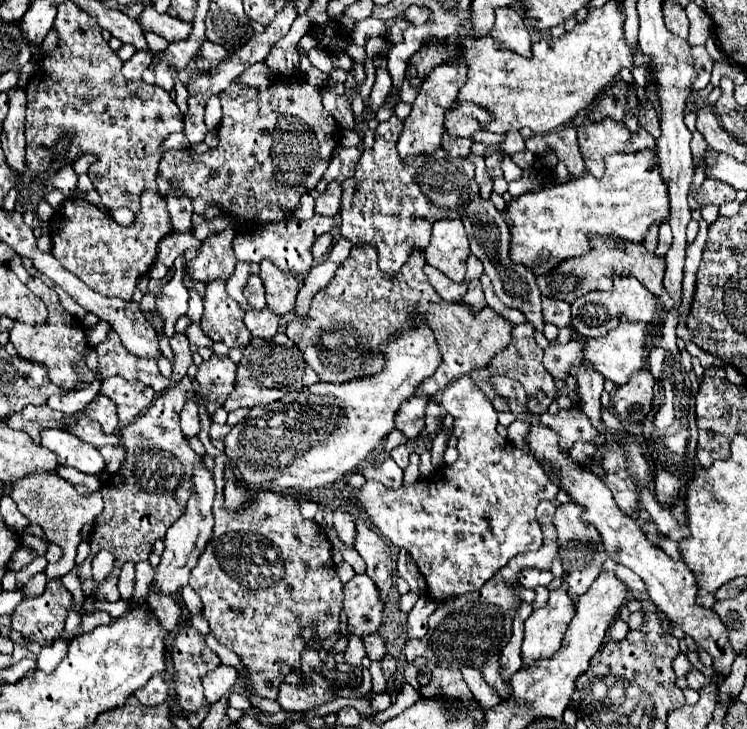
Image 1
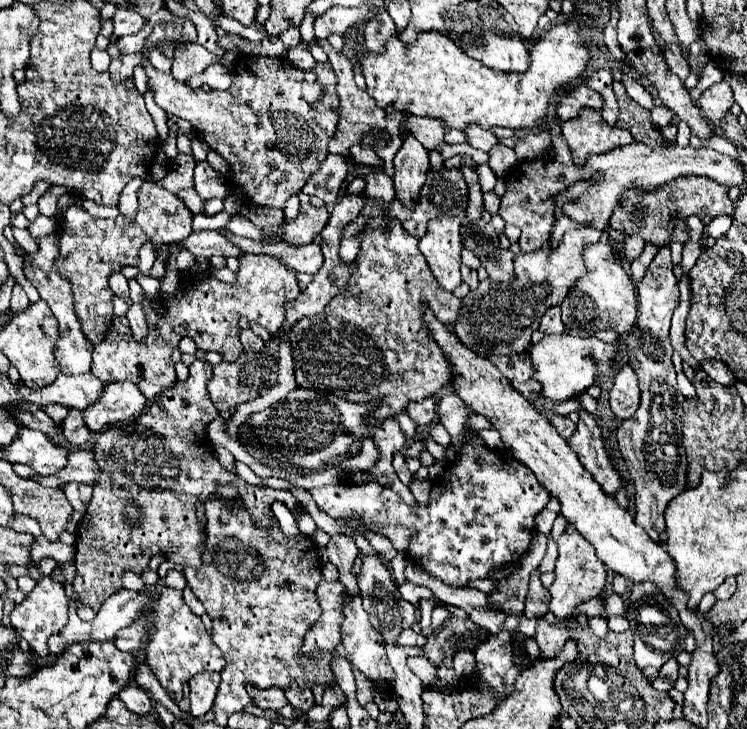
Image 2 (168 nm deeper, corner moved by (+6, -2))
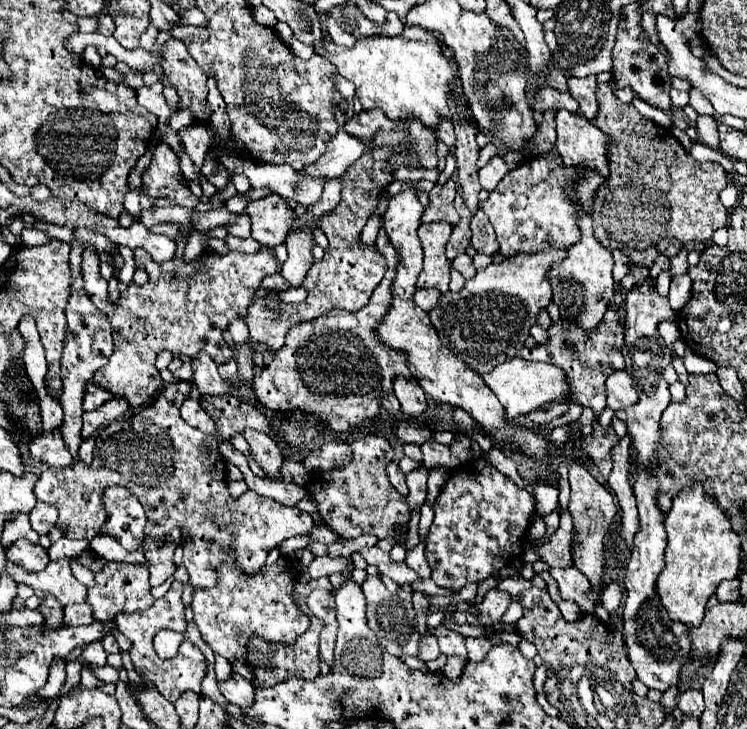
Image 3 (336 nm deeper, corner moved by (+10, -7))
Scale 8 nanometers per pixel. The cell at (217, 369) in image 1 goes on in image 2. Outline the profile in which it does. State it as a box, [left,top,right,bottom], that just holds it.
[72,360,300,610]

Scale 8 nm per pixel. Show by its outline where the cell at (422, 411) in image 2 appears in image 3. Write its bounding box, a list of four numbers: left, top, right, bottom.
[394,377,428,417]

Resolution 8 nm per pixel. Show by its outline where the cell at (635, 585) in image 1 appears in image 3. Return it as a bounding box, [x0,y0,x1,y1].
[600,583,622,611]

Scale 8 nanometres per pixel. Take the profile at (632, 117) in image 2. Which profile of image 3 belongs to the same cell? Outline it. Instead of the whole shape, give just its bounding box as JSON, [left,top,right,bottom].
[592,83,730,267]

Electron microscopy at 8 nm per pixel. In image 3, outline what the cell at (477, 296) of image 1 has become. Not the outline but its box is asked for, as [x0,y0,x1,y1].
[452,253,476,279]

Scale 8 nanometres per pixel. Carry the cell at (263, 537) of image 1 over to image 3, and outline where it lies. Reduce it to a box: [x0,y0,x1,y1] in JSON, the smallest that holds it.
[192,559,310,661]

